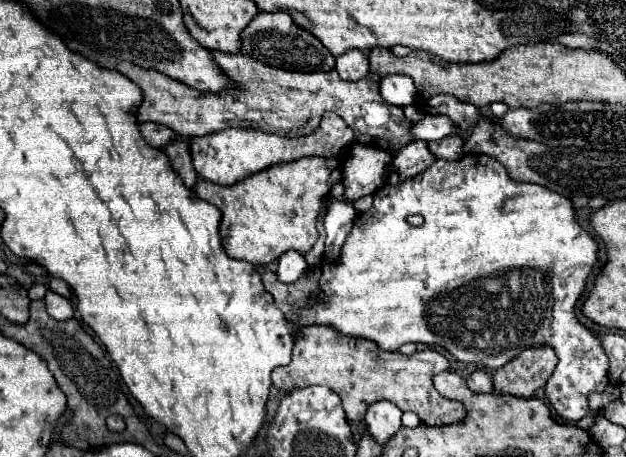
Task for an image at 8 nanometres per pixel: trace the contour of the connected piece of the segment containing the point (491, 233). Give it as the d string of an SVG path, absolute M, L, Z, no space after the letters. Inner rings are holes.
M464 155L460 161L446 161L438 159L424 175L416 179L408 179L408 183L400 185L384 185L380 191L374 193L374 205L370 211L360 213L360 217L354 221L352 235L348 237L348 243L344 243L344 251L338 259L338 263L320 263L316 269L306 271L296 283L278 283L276 273L258 267L262 273L262 283L268 293L272 293L276 307L286 315L288 321L300 323L300 325L332 325L344 335L370 339L378 343L382 351L398 351L404 343L420 343L420 345L436 345L446 351L450 351L458 361L464 363L482 363L486 369L496 371L504 363L512 361L524 347L532 345L550 345L554 347L558 355L558 367L554 369L548 385L544 387L546 399L552 405L552 409L568 423L580 421L588 413L588 393L592 391L604 391L608 385L608 355L602 347L602 343L596 339L596 335L584 327L576 319L576 303L582 297L586 289L586 279L590 277L594 263L598 261L598 243L594 237L580 227L576 219L576 211L572 207L572 201L560 193L554 193L542 185L536 183L516 183L508 177L504 165L488 155ZM408 215L422 215L424 225L422 227L410 227L406 223Z

